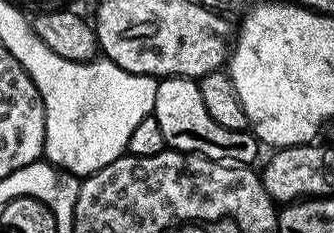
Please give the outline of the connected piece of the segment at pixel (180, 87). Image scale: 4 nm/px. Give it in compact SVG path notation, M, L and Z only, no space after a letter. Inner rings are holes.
M189 77L161 78L156 87L152 116L159 123L161 134L171 150L243 167L253 166L253 161L258 157L260 142L253 132L228 131L228 127L220 127L220 123L213 121L212 115L208 115L197 80Z

